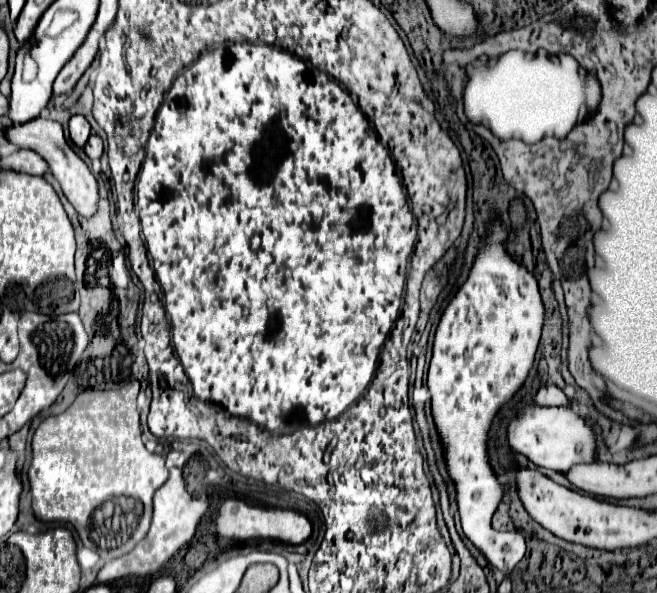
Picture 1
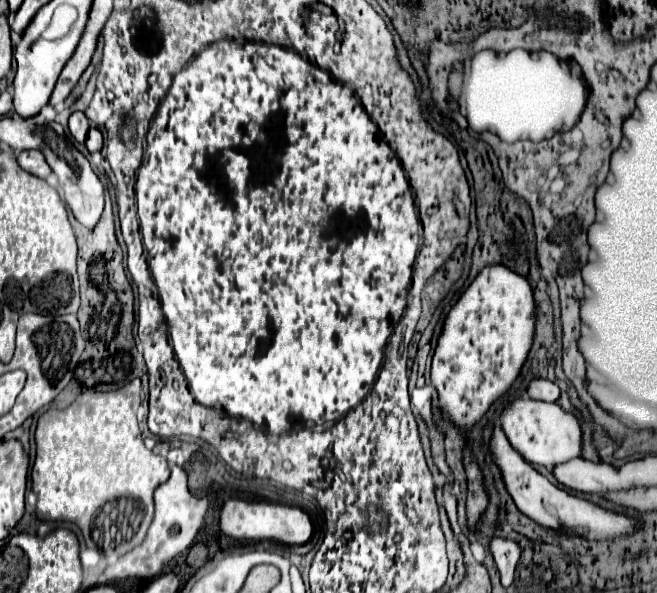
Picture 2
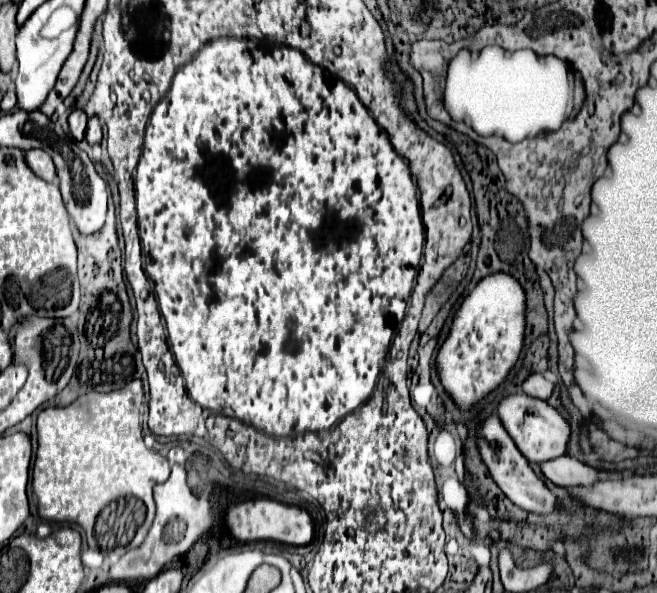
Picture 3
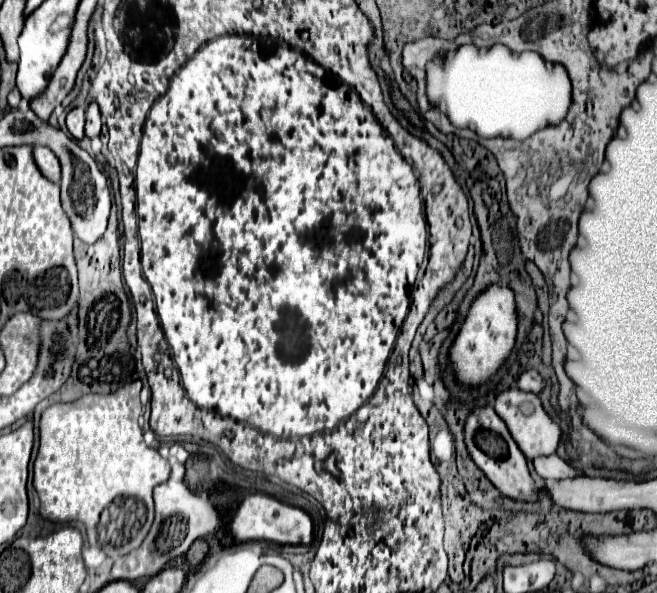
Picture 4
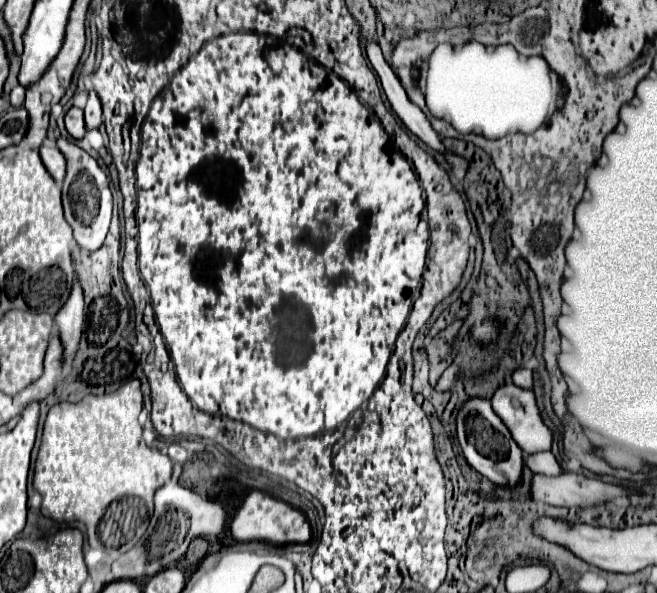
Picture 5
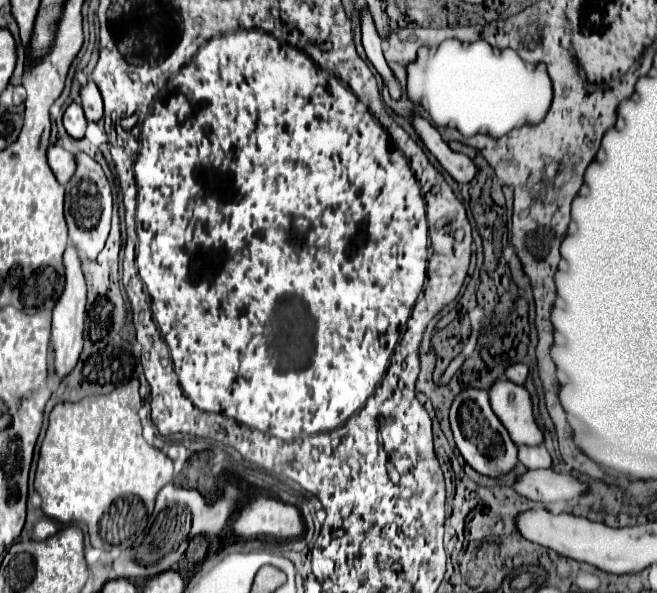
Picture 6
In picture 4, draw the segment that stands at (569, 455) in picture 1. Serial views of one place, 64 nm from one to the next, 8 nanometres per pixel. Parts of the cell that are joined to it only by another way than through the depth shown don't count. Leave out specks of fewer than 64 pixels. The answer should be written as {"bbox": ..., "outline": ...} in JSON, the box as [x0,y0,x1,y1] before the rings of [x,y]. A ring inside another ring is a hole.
{"bbox":[494,388,562,460],"outline":[[[510,388],[502,394],[498,394],[496,402],[494,402],[494,410],[496,414],[506,422],[512,438],[516,440],[518,448],[522,450],[522,454],[528,460],[534,460],[536,456],[552,456],[556,454],[558,446],[560,446],[560,438],[562,438],[562,430],[560,424],[554,422],[548,412],[544,410],[540,398],[536,394],[530,392],[522,392],[518,388]]]}

